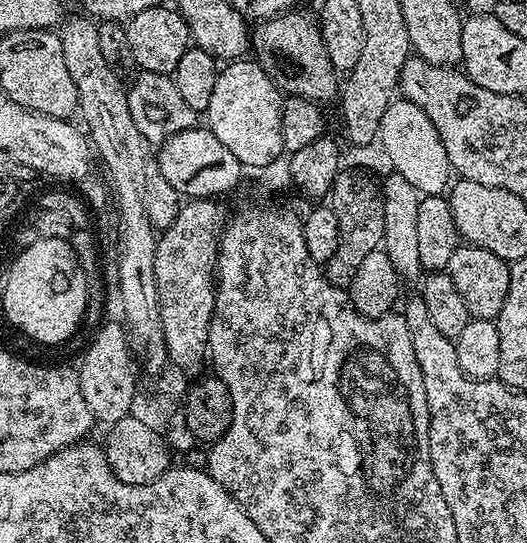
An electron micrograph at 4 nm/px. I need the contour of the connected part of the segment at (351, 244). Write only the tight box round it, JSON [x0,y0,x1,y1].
[323,168,384,288]

